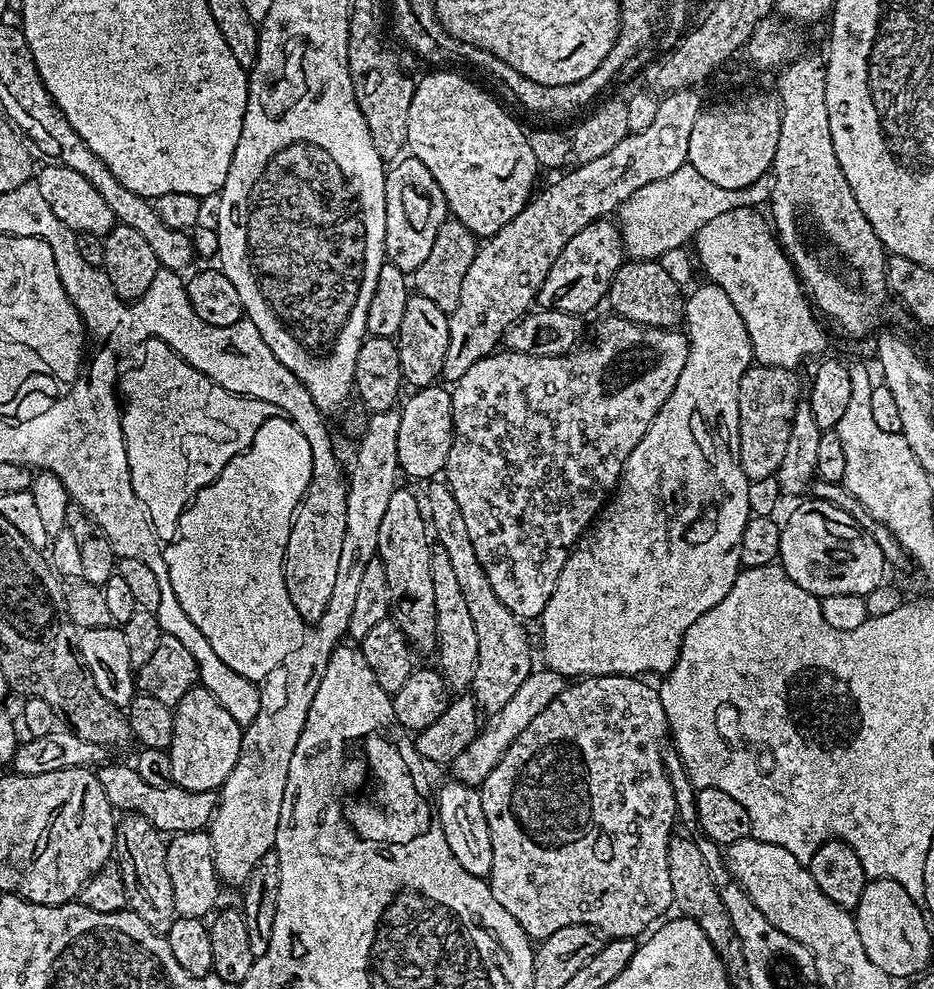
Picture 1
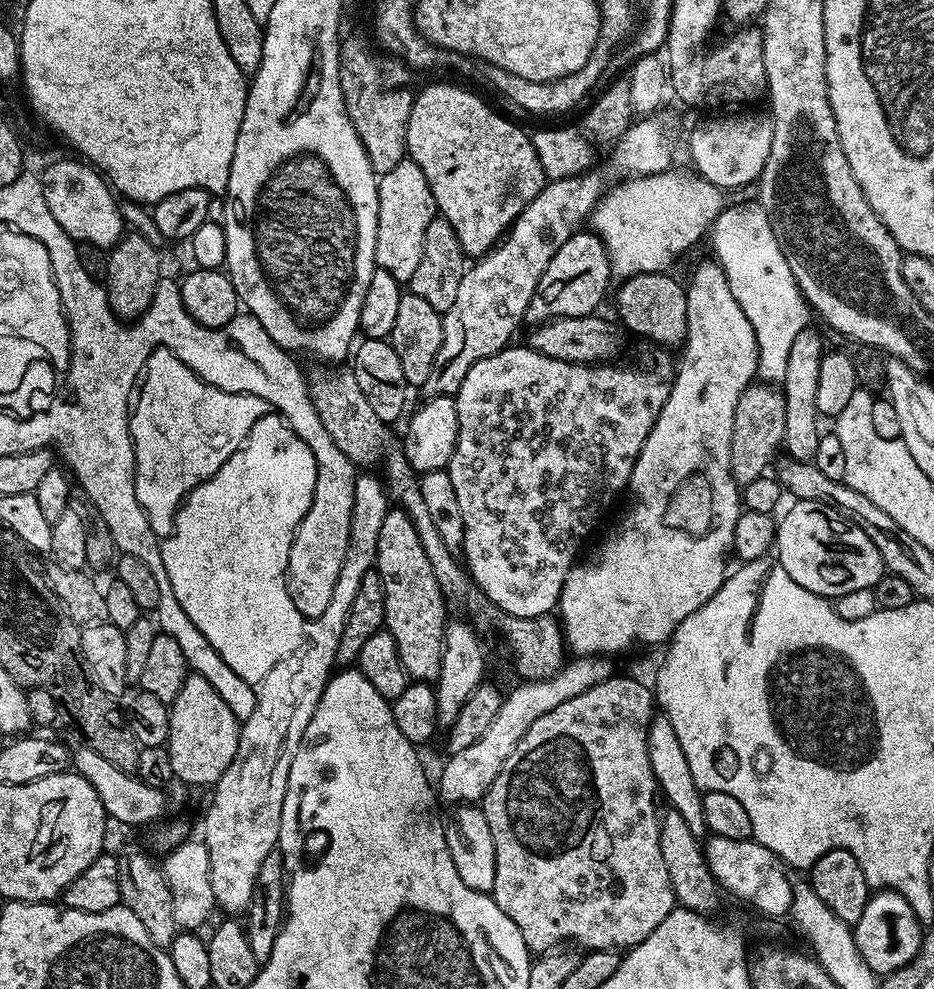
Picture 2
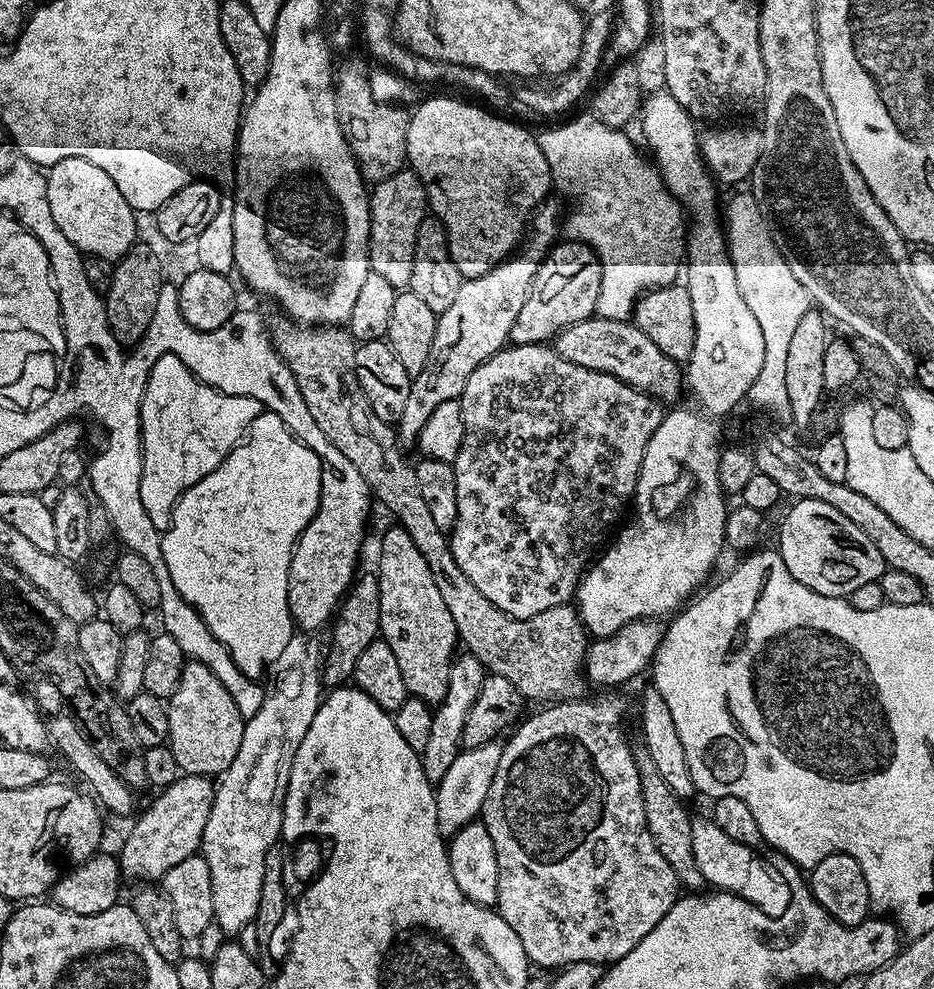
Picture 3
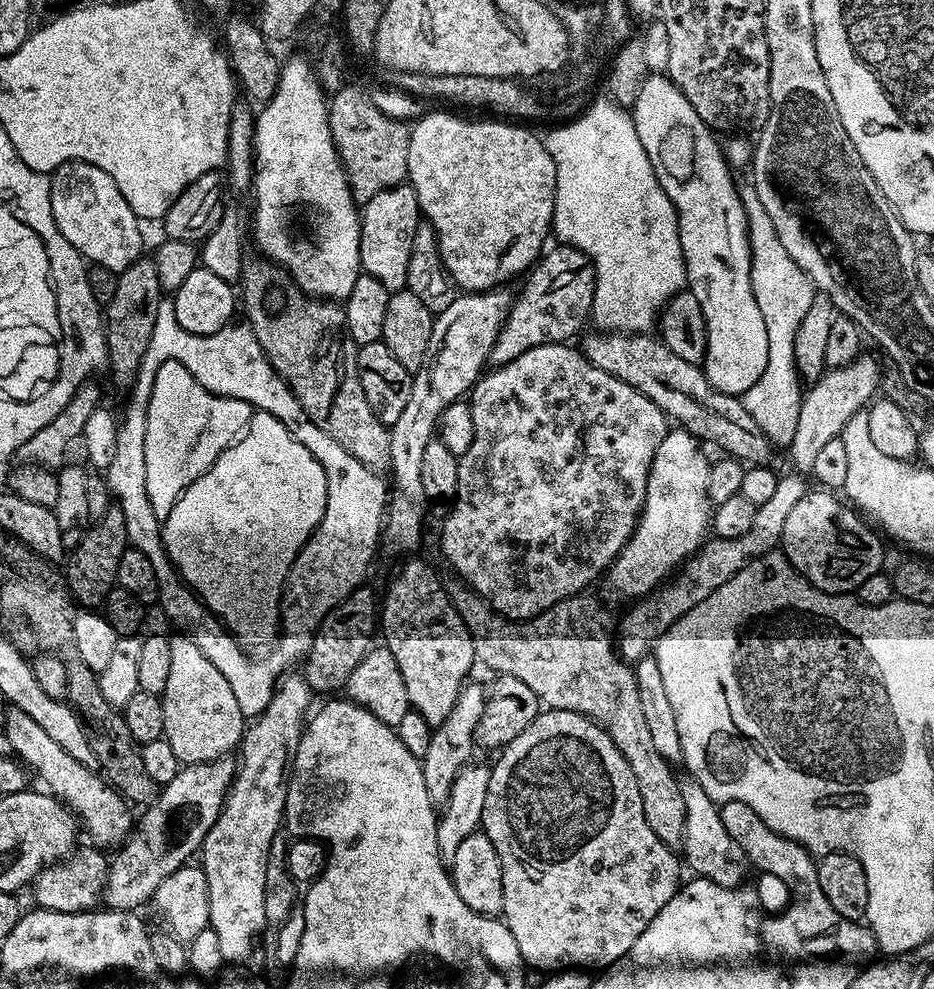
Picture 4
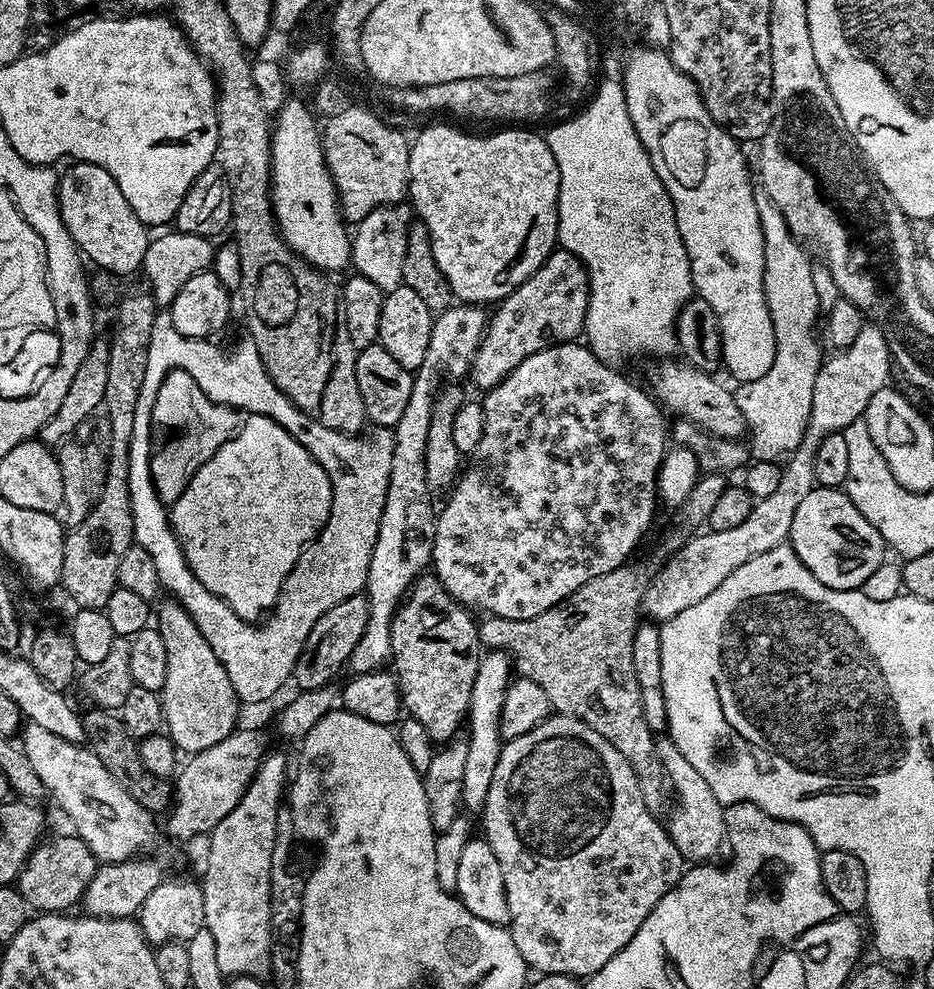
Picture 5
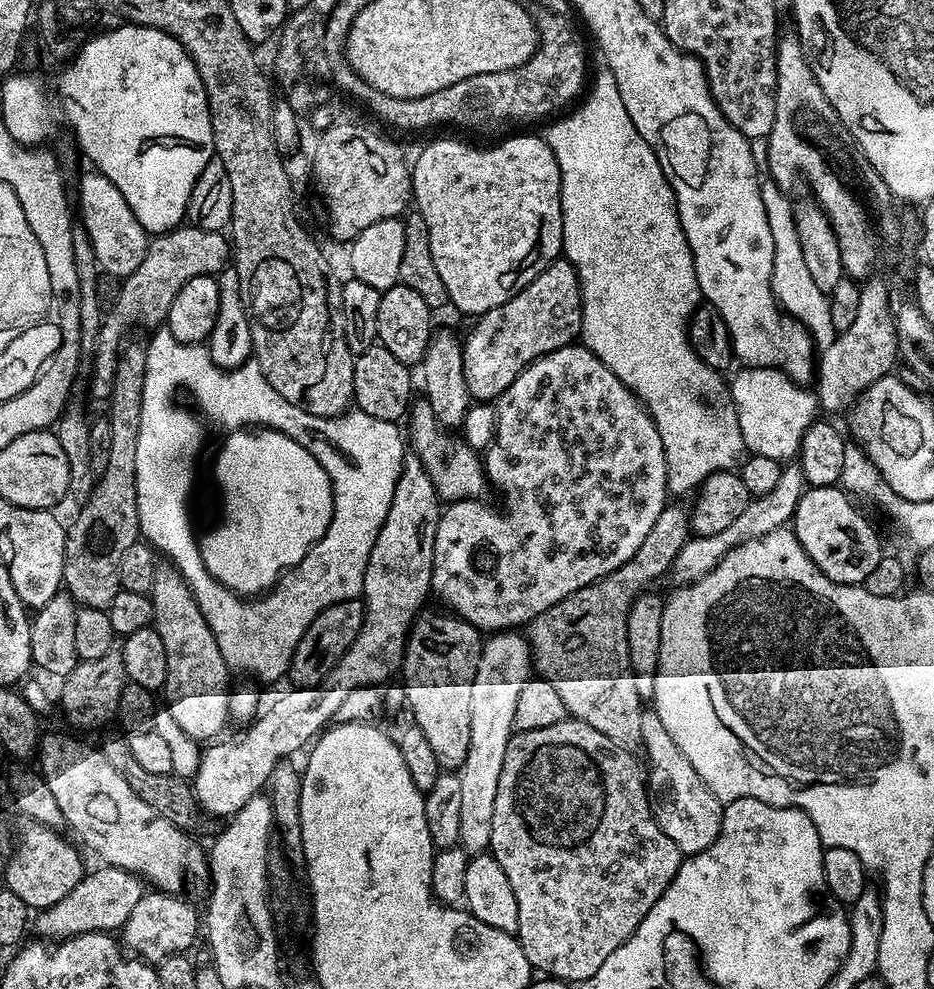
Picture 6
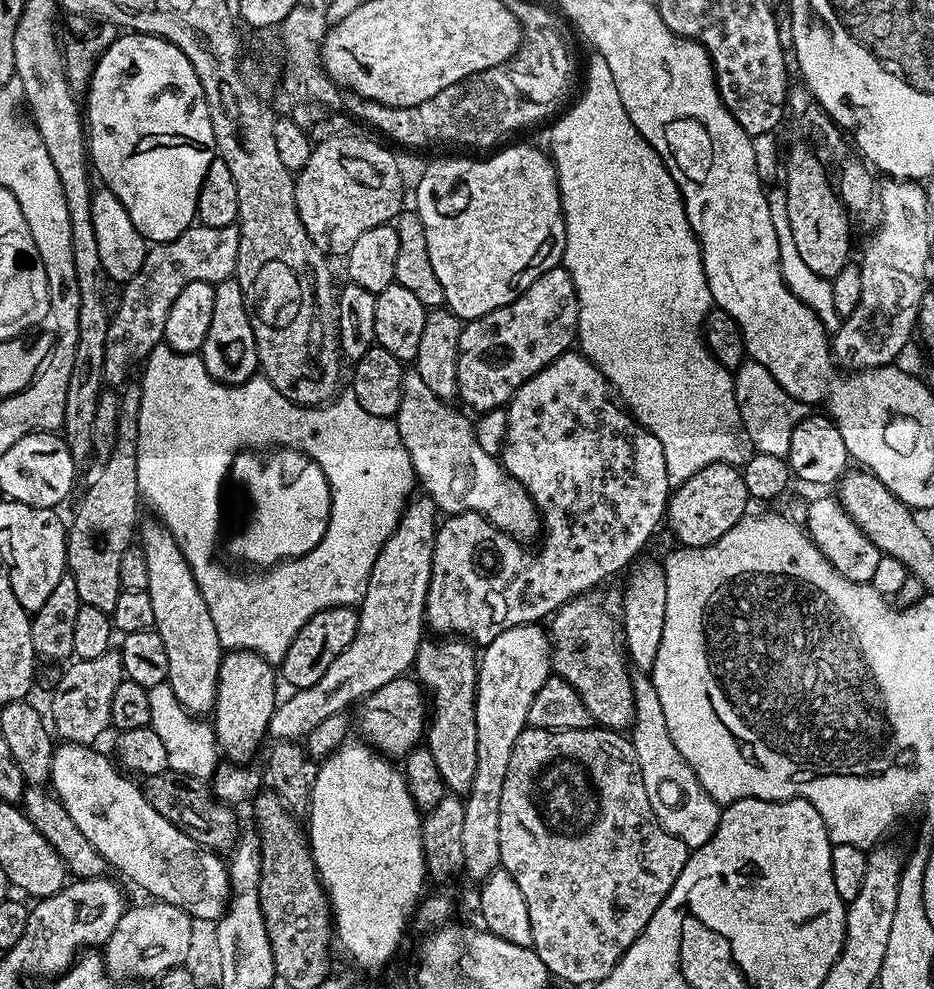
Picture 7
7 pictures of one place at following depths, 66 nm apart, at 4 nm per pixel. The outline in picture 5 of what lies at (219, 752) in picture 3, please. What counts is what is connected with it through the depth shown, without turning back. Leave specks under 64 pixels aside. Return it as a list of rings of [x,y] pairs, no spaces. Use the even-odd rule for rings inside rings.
[[[177,600],[165,601],[154,612],[155,627],[160,629],[162,643],[166,646],[166,682],[158,693],[164,705],[164,724],[167,735],[181,753],[201,752],[237,731],[236,715],[241,705],[236,698],[236,687],[230,682],[222,662],[218,662],[218,654],[210,650],[210,642],[202,638],[202,630],[194,626],[194,618],[190,618]]]

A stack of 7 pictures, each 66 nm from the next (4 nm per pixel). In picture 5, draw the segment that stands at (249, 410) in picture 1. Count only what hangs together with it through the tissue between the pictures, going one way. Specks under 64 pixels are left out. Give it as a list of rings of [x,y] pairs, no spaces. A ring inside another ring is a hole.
[[[184,368],[166,374],[152,407],[152,424],[176,431],[161,448],[155,449],[152,457],[152,484],[164,505],[171,506],[182,498],[182,490],[186,490],[192,475],[210,459],[218,446],[236,435],[241,423],[242,416],[237,409],[214,402]]]

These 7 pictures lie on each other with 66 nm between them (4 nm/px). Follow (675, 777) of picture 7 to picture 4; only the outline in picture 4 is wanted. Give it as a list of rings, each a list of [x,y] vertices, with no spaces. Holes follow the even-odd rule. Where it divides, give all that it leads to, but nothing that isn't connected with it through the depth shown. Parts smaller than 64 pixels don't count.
[[[691,778],[681,779],[682,802],[686,802],[686,824],[682,845],[682,860],[693,868],[697,877],[714,882],[718,886],[726,886],[733,890],[741,887],[746,869],[746,857],[735,840],[726,834],[726,826],[722,826],[722,818],[716,801],[702,790],[702,786]]]

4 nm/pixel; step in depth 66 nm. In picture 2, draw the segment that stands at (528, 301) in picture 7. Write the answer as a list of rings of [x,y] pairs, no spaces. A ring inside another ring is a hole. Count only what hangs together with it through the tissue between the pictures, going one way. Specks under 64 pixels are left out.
[[[591,230],[575,232],[566,238],[558,254],[550,258],[550,266],[546,266],[546,274],[542,274],[534,298],[530,298],[524,324],[535,326],[558,318],[591,316],[599,309],[596,307],[603,302],[608,292],[608,283],[613,283],[613,280],[612,267],[600,237]]]

